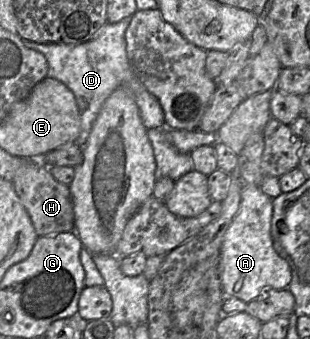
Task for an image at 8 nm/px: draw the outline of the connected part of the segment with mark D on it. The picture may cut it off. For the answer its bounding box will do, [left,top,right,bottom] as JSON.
[22,17,166,147]

